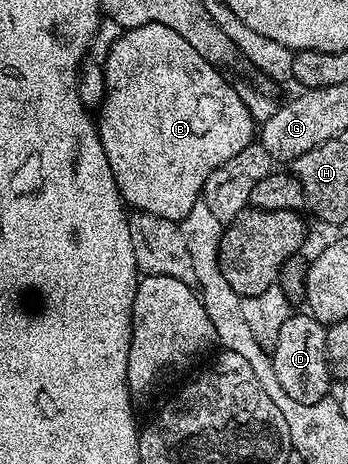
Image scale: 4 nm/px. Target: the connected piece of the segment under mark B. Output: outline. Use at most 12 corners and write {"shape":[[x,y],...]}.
{"shape":[[127,28],[98,130],[120,198],[184,219],[257,138],[186,37]]}

